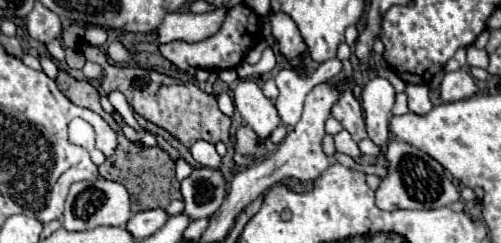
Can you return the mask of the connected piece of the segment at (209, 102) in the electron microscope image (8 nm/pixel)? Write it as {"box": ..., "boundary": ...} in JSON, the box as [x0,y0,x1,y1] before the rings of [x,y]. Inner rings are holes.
{"box":[81,45,231,147],"boundary":[[[93,45],[81,47],[81,53],[85,55],[87,61],[95,61],[103,67],[105,81],[101,85],[103,85],[105,93],[109,93],[113,89],[121,91],[135,113],[139,113],[147,121],[163,127],[165,131],[169,131],[185,147],[191,147],[199,139],[207,141],[207,143],[217,143],[217,141],[225,143],[229,139],[231,119],[219,111],[217,99],[213,95],[203,93],[193,83],[179,83],[179,81],[175,81],[171,77],[165,77],[157,71],[147,71],[147,69],[141,69],[141,67],[111,65],[107,61],[107,55],[103,51],[99,51],[97,47],[93,47]]]}

